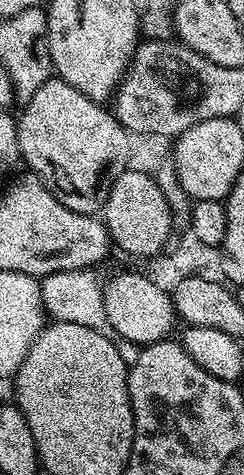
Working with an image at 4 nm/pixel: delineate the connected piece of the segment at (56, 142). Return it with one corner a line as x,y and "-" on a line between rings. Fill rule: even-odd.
53,77
46,81
46,85
42,85
42,89
38,89
38,93
34,93
34,97
30,97
30,101
23,104
21,115
18,115
16,124
16,132
18,133
18,145
23,162
29,163
31,170
39,175
41,179
47,183
50,190
58,197
58,201
62,201
62,205
66,205
66,209
74,209
85,213
96,213
103,208
106,197
110,193
110,189
114,185
114,181
123,171
128,170
127,153
129,146
127,145
130,132
116,120
115,114
107,106
90,101
90,97
86,97
82,93
78,93
78,89
74,89
74,85
70,85
66,80
59,77

